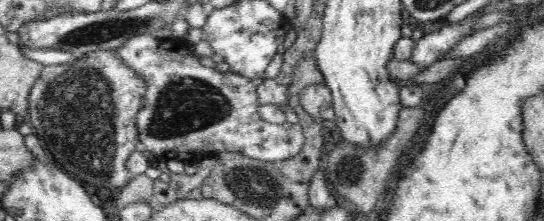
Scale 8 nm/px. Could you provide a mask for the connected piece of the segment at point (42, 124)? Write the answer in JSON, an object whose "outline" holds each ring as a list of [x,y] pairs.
{"outline":[[[95,50],[91,53],[83,55],[83,59],[78,61],[72,61],[66,64],[57,64],[44,67],[40,78],[35,82],[34,87],[31,89],[29,97],[29,112],[27,119],[29,119],[36,136],[39,138],[42,144],[48,144],[47,153],[49,153],[54,159],[59,168],[65,173],[68,172],[70,176],[78,178],[78,180],[84,180],[84,182],[90,182],[92,186],[106,186],[106,188],[122,188],[130,178],[128,178],[128,169],[126,169],[126,162],[130,158],[130,154],[136,150],[140,150],[139,135],[140,132],[137,128],[137,117],[140,110],[143,108],[143,101],[147,94],[147,83],[142,79],[142,75],[138,75],[132,67],[128,67],[122,57],[116,53],[116,51],[110,50]]]}

